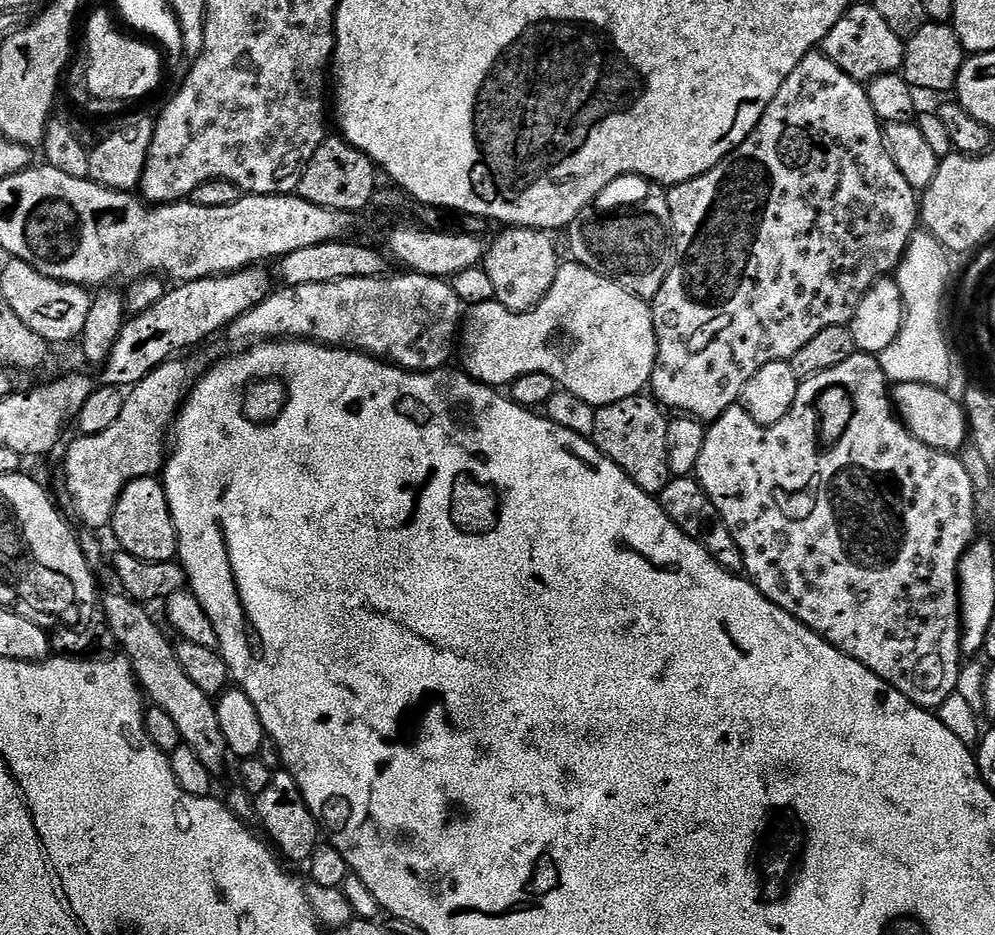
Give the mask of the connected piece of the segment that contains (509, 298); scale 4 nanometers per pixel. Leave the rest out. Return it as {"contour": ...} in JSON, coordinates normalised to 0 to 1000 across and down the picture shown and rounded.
{"contour":[[[516,244],[503,246],[489,262],[484,286],[496,306],[498,322],[514,334],[532,334],[539,329],[545,319],[557,306],[557,297],[561,293],[565,275],[559,271],[559,261],[550,247],[542,244]]]}

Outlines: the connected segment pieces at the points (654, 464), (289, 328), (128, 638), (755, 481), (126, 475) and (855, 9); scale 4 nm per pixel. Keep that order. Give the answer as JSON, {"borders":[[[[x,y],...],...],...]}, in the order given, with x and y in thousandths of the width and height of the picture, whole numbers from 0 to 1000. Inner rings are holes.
{"borders":[[[[654,422],[625,426],[600,435],[597,464],[593,470],[599,480],[613,490],[613,494],[620,496],[649,529],[662,532],[663,525],[676,510],[669,486],[671,450],[668,437]]],[[[383,293],[376,297],[348,297],[347,299],[337,299],[336,302],[312,302],[308,306],[281,306],[271,313],[262,325],[255,327],[243,340],[239,340],[227,352],[227,360],[237,370],[252,370],[271,364],[284,364],[292,361],[294,364],[312,364],[320,368],[329,368],[335,372],[356,372],[359,376],[368,376],[371,381],[379,383],[389,383],[393,388],[399,389],[402,394],[409,394],[411,398],[435,398],[438,394],[447,393],[454,381],[454,371],[459,371],[460,356],[464,351],[464,326],[460,314],[456,314],[453,303],[449,298],[441,295],[420,295],[417,293],[405,293],[406,295],[390,295]]],[[[120,631],[109,633],[106,637],[104,634],[103,659],[104,655],[109,662],[108,675],[113,677],[124,701],[133,709],[137,730],[141,733],[144,743],[156,756],[171,764],[171,769],[179,775],[184,799],[193,800],[195,806],[199,806],[199,812],[203,814],[203,819],[207,819],[207,824],[221,828],[225,821],[225,809],[230,807],[230,802],[227,789],[223,789],[219,759],[214,745],[203,742],[203,738],[199,738],[199,734],[195,734],[195,729],[191,729],[191,725],[183,718],[174,686],[169,686],[170,677],[165,677],[157,668],[156,661],[149,656],[152,653],[146,647]]],[[[861,379],[850,383],[846,391],[838,391],[838,396],[826,396],[807,406],[802,413],[802,426],[798,426],[798,434],[794,434],[794,443],[790,443],[786,451],[778,451],[778,456],[760,453],[758,447],[754,447],[754,443],[750,443],[746,434],[727,441],[721,449],[711,455],[710,473],[706,473],[706,487],[702,490],[697,508],[706,524],[710,524],[714,537],[718,537],[726,558],[730,558],[730,567],[738,571],[738,580],[742,580],[742,588],[746,588],[751,619],[756,621],[756,626],[771,642],[778,644],[778,648],[790,652],[790,657],[802,661],[802,665],[821,676],[846,699],[866,708],[870,717],[882,721],[882,725],[886,725],[889,732],[898,734],[898,738],[915,747],[917,753],[941,759],[947,751],[951,751],[951,747],[959,743],[962,739],[961,730],[965,727],[965,599],[973,583],[983,573],[981,518],[977,514],[972,498],[964,492],[964,487],[936,479],[931,477],[931,473],[923,473],[923,468],[919,468],[919,464],[914,462],[899,444],[894,443],[896,440],[894,407],[888,401],[883,384],[876,379]],[[827,411],[844,414],[830,416],[820,432],[825,460],[834,470],[841,471],[833,483],[818,489],[816,496],[812,496],[812,415],[824,415]]],[[[168,385],[143,409],[133,412],[115,456],[103,460],[103,464],[77,465],[69,477],[64,488],[64,518],[77,554],[88,564],[85,566],[108,566],[127,519],[144,509],[157,509],[164,502],[171,479],[171,459],[195,406],[183,386]]],[[[860,2],[853,13],[838,24],[838,32],[830,36],[826,55],[830,62],[834,62],[834,66],[838,66],[838,71],[842,71],[842,75],[854,79],[854,83],[871,88],[886,83],[886,79],[904,78],[909,71],[909,48],[910,44],[898,36],[898,32],[894,32],[875,3]]]]}

